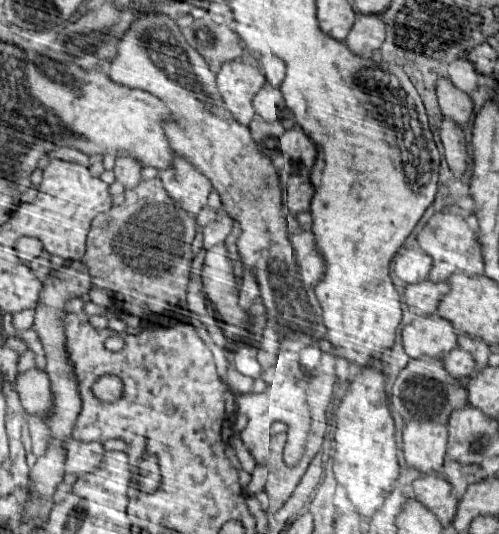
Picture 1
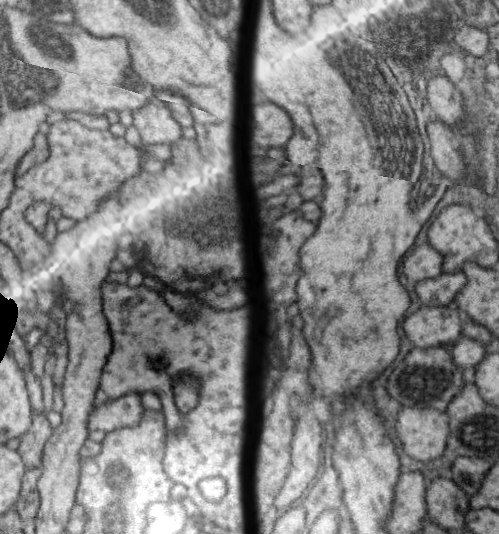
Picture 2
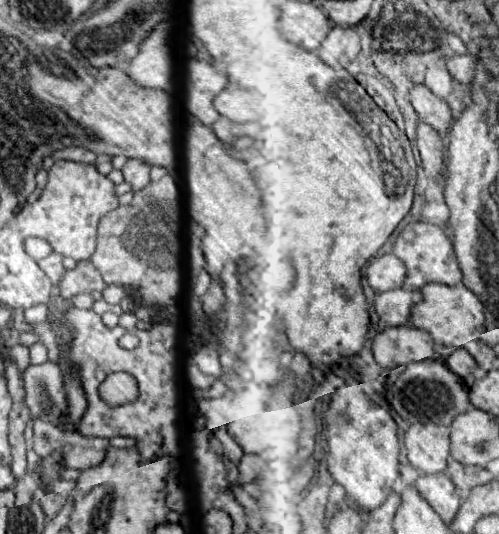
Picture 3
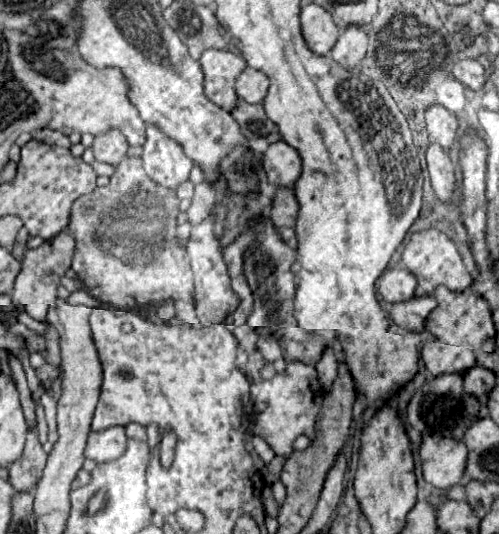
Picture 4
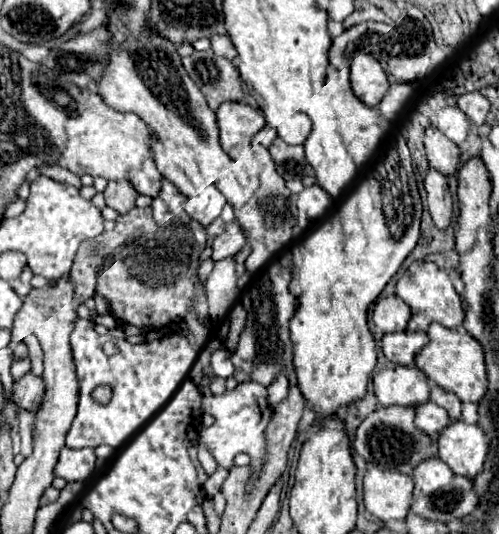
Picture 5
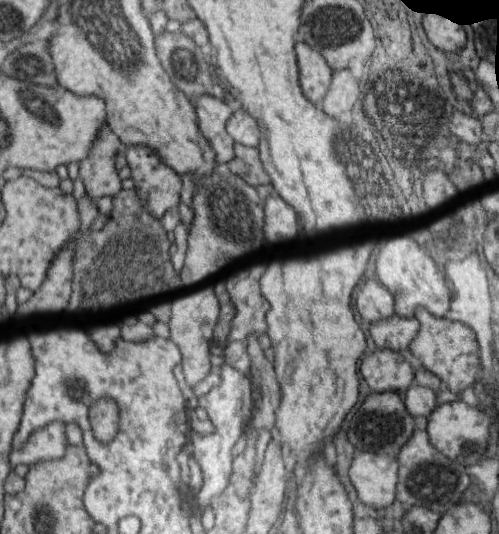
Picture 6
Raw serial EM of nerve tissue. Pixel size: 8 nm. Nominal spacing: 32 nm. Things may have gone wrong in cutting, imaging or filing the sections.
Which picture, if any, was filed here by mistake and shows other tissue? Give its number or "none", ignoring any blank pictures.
none

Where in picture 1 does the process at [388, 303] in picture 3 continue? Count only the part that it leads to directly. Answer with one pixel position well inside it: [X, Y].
[423, 298]

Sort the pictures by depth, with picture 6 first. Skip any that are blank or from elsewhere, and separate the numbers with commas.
6, 2, 4, 5, 1, 3

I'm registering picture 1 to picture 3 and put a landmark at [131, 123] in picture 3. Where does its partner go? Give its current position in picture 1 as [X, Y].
[118, 125]

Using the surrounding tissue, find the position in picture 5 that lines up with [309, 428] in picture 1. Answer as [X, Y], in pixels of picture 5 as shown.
[269, 462]

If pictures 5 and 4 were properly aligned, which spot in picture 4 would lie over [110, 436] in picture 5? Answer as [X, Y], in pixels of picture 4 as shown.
[137, 414]

